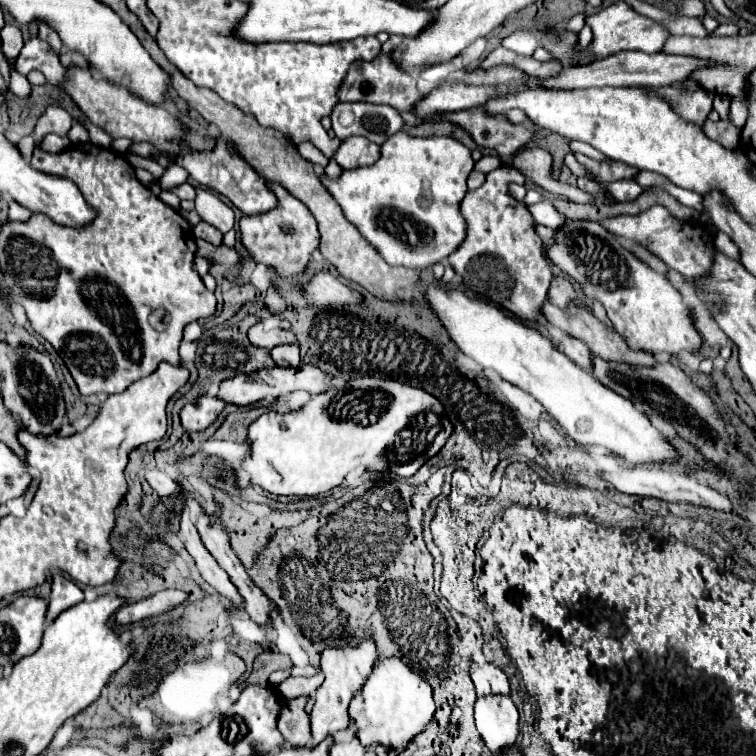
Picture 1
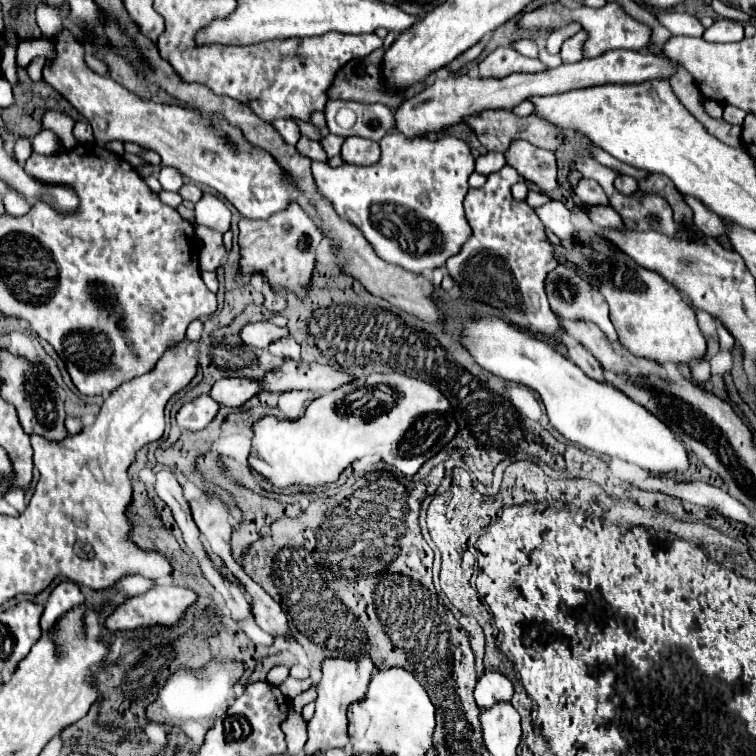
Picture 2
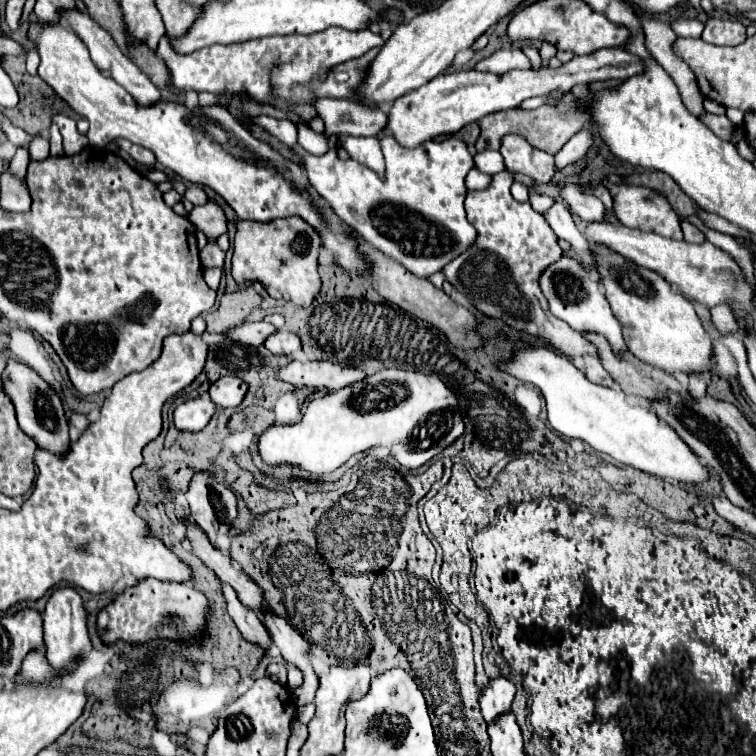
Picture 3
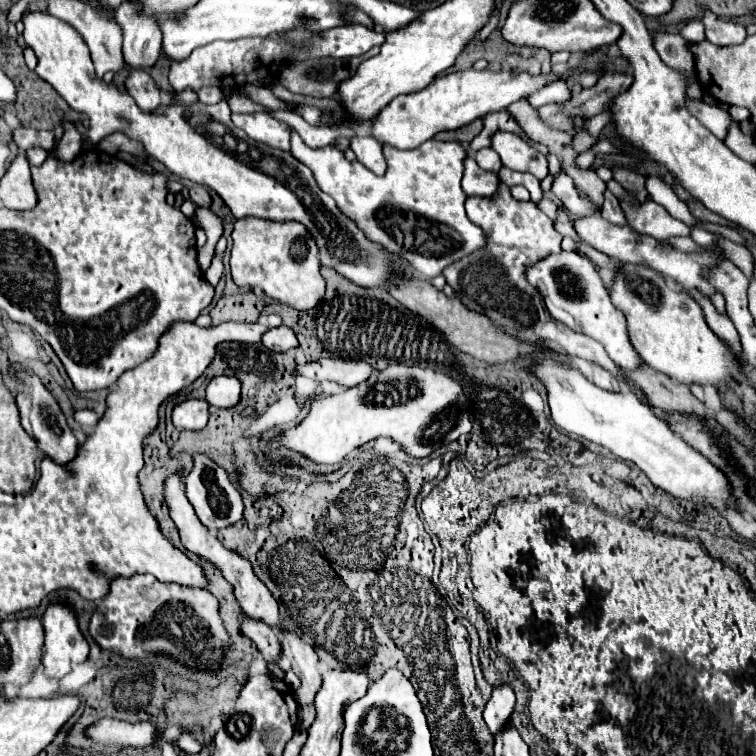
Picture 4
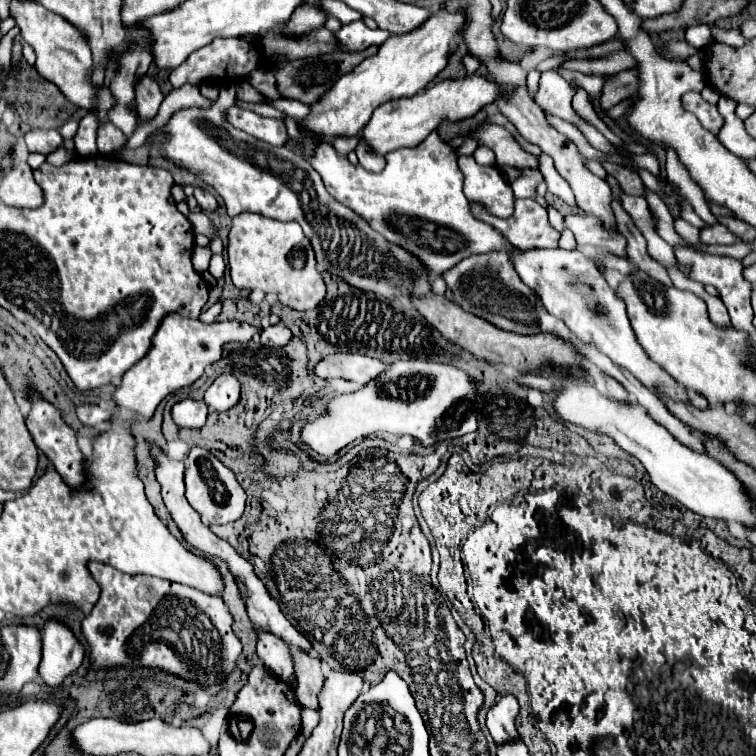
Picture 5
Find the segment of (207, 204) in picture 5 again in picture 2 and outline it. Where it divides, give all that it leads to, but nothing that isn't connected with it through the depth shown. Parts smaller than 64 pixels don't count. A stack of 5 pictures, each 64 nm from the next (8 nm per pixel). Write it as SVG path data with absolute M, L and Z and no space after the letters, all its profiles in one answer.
M184 184L178 192L184 200L190 200L190 202L198 202L202 198L202 190L196 184Z

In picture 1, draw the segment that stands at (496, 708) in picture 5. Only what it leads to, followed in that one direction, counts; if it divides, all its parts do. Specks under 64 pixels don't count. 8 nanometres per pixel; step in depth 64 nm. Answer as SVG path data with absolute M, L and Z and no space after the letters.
M472 660L470 664L470 678L476 686L476 694L482 696L484 692L504 692L510 694L506 674L492 662L486 660Z

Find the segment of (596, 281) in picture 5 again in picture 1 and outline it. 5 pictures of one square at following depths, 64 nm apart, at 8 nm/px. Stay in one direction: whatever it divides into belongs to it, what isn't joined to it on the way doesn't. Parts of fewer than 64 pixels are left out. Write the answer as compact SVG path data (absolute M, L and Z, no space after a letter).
M554 278L552 284L550 284L550 290L548 290L548 296L552 302L556 302L558 306L566 306L570 300L574 300L576 304L582 304L576 296L576 290L572 286L572 282L568 278Z

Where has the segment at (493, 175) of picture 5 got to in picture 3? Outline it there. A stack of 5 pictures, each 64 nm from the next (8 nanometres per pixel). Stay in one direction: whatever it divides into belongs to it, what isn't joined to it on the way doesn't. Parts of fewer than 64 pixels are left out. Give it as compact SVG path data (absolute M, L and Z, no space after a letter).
M476 168L466 176L466 188L468 190L480 190L480 188L486 188L490 184L492 176L490 174L482 174L478 172Z

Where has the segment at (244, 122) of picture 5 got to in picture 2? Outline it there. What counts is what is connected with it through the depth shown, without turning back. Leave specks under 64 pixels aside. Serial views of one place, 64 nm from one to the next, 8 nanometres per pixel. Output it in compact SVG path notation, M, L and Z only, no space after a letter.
M274 124L274 128L282 134L282 138L288 142L288 144L296 144L298 138L300 138L300 132L296 132L296 128L292 128L292 124Z

